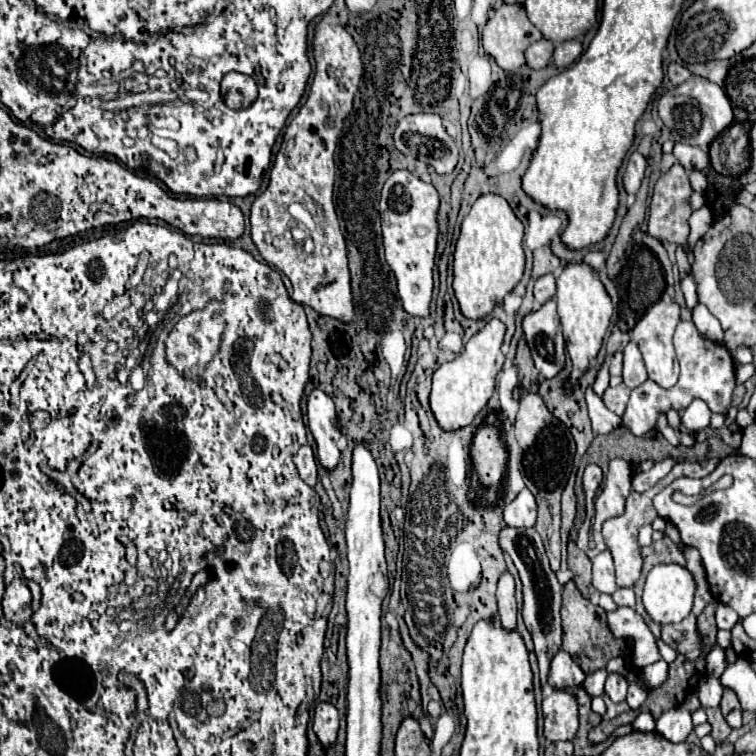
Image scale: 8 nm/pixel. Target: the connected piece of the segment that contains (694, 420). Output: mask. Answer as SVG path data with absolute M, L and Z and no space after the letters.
M693 398L693 402L681 412L681 424L691 432L707 428L711 420L711 410L701 398Z

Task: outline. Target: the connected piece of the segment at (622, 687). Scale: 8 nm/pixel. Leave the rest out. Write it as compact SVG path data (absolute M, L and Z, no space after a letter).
M613 673L607 676L604 691L614 703L620 703L626 699L628 685L624 676Z

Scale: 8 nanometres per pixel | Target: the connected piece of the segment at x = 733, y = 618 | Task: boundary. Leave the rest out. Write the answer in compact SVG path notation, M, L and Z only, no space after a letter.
M721 602L717 606L715 618L717 618L717 626L719 628L733 628L735 622L739 622L739 614L735 614L735 610L731 610L731 606L721 604Z

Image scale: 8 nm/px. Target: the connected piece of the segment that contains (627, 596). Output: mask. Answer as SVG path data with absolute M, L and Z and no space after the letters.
M617 588L613 594L613 600L617 606L629 606L629 608L635 606L635 594L631 588Z

